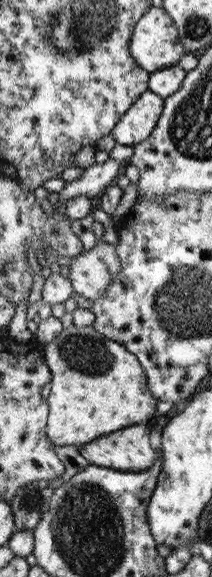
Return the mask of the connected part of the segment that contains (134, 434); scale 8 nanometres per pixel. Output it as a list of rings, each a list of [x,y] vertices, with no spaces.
[[[143,423],[98,437],[84,444],[80,454],[91,465],[129,472],[145,471],[155,459],[149,429]]]

